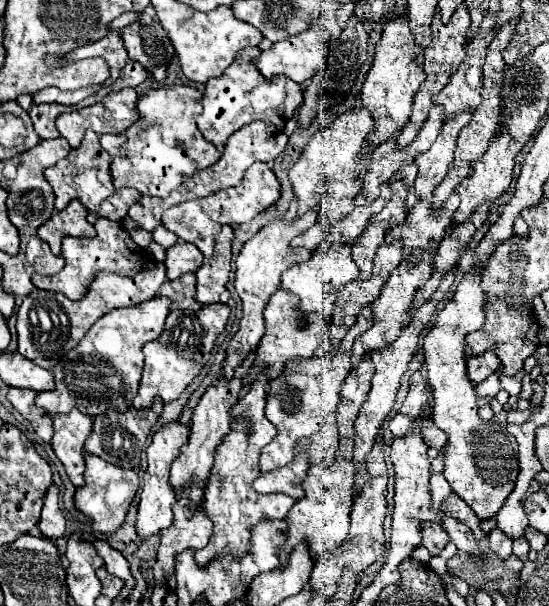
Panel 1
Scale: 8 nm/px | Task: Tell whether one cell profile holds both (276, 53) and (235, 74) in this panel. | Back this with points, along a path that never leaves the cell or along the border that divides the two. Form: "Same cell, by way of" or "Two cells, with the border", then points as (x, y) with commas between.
Two cells, with the border (262, 47), (260, 56), (255, 58), (253, 62), (266, 79), (271, 80), (276, 77), (285, 77), (300, 84)

